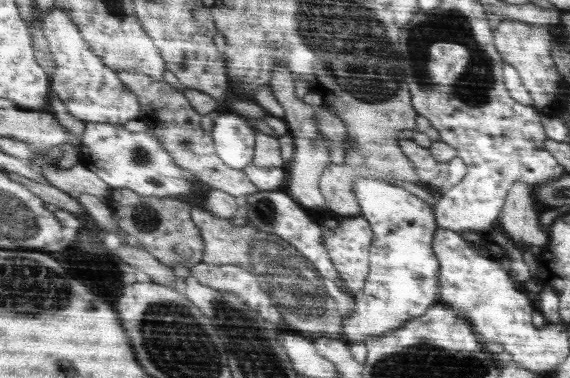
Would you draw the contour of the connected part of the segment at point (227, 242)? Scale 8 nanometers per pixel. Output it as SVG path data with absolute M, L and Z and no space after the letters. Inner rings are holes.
M196 205L192 220L199 227L205 244L203 262L212 265L235 264L244 266L260 280L260 288L280 304L284 320L300 332L324 332L322 337L342 334L343 314L337 310L334 299L328 294L319 272L312 268L307 258L289 242L260 232L246 224L232 225L228 218L218 218ZM304 312L304 318L302 318Z

